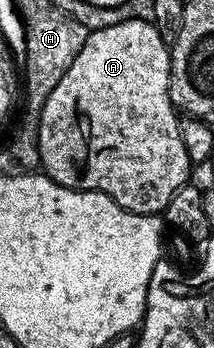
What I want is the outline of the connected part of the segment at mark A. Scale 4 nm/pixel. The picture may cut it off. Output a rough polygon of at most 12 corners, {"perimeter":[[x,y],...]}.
{"perimeter":[[154,23],[88,33],[39,166],[162,215],[193,164]]}

